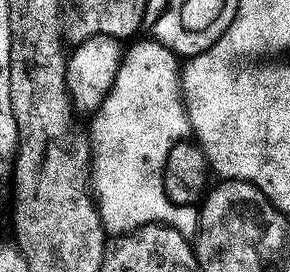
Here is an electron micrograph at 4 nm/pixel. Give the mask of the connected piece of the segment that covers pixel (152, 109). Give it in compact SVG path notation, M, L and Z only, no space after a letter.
M143 38L144 40L137 39L135 42L137 44L132 44L123 49L119 64L116 67L116 72L113 74L112 83L108 87L108 92L104 95L104 100L101 101L100 107L96 109L94 115L91 117L92 120L92 128L90 127L90 139L92 142L92 178L91 178L91 185L92 191L96 198L96 208L100 212L100 217L102 218L102 226L104 227L105 233L109 237L112 238L119 238L124 235L125 232L133 232L135 228L141 228L142 226L146 226L147 224L165 224L167 228L173 228L174 230L178 230L178 234L182 234L183 236L187 236L189 238L195 237L196 235L196 228L200 225L200 213L197 211L195 207L191 204L175 204L174 202L170 202L166 198L166 190L164 189L164 167L166 166L166 154L170 154L170 150L174 150L174 146L176 144L182 143L182 141L189 139L192 127L190 126L190 122L188 121L188 115L186 114L186 106L184 105L184 95L180 92L180 70L182 67L181 61L178 59L177 55L171 50L169 50L166 46L159 44L156 40L151 38Z

